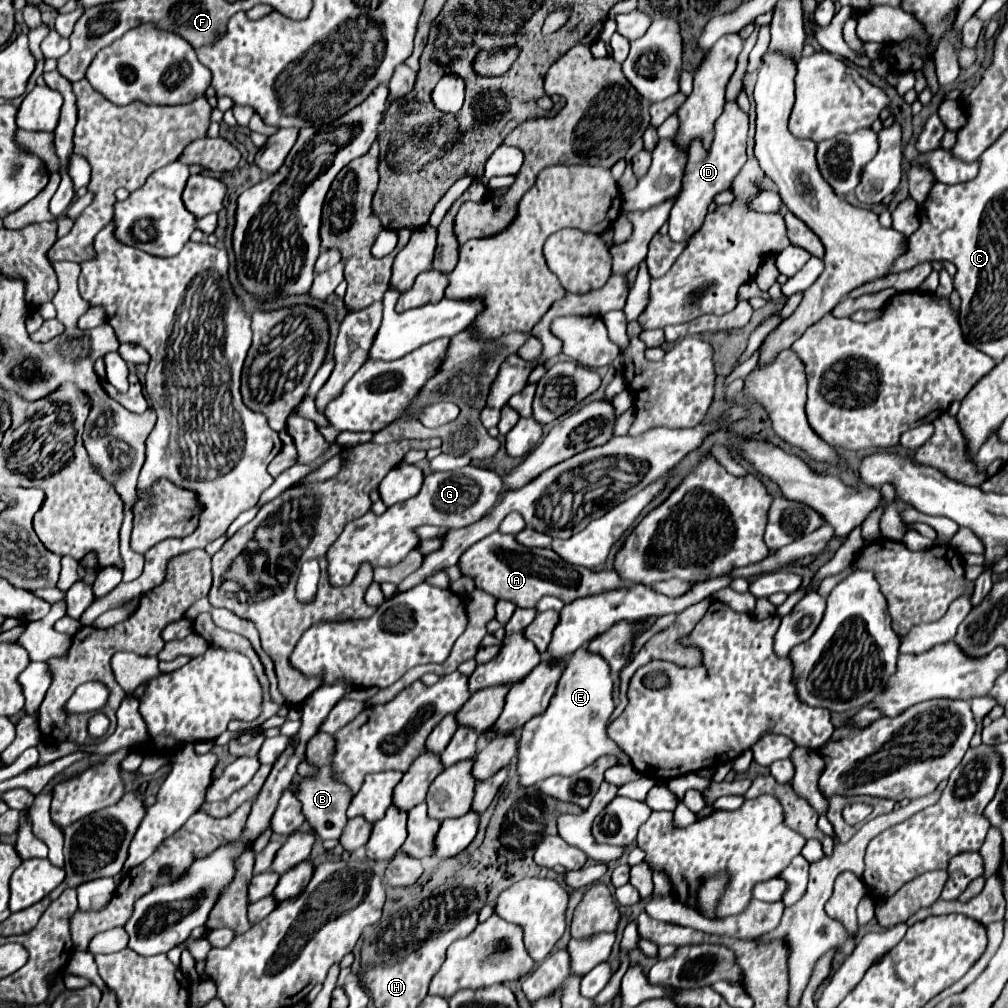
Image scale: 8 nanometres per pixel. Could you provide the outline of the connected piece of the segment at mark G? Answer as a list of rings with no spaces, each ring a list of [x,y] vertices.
[[[466,465],[456,471],[430,473],[422,483],[420,493],[414,495],[412,499],[388,507],[384,515],[374,515],[372,511],[368,511],[366,515],[362,515],[360,519],[354,519],[344,527],[342,535],[326,553],[326,559],[330,563],[328,565],[330,583],[334,587],[348,585],[354,579],[362,561],[372,563],[372,567],[396,565],[406,557],[410,549],[418,545],[420,539],[414,533],[418,525],[428,523],[428,525],[438,525],[446,529],[458,529],[478,521],[498,501],[500,487],[502,487],[500,475],[496,475],[490,469],[480,469],[472,465]]]

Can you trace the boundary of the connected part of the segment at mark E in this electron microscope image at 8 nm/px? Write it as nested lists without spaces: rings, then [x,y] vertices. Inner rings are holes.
[[[582,647],[566,659],[548,709],[522,727],[518,741],[520,785],[532,787],[552,775],[574,775],[602,755],[614,755],[620,765],[630,763],[624,749],[620,749],[618,743],[614,743],[606,733],[610,715],[614,711],[612,687],[614,681],[610,677],[610,667],[604,659],[600,659],[600,655]]]

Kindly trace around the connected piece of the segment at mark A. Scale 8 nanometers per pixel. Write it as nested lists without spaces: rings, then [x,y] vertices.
[[[496,531],[466,549],[458,561],[458,567],[464,577],[474,579],[476,589],[488,591],[496,599],[512,601],[516,607],[522,609],[536,607],[536,603],[544,595],[558,597],[564,605],[568,605],[580,597],[600,595],[612,589],[626,587],[626,583],[614,571],[592,571],[570,565],[566,561],[562,561],[560,565],[560,561],[562,559],[552,549],[528,549],[516,543],[514,535],[504,535]]]

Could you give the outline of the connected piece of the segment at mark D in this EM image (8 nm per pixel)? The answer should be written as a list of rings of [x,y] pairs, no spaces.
[[[726,101],[722,115],[714,123],[714,139],[710,149],[700,143],[700,139],[694,139],[690,143],[690,157],[686,165],[684,185],[678,193],[674,207],[670,211],[670,239],[672,241],[686,241],[690,239],[704,223],[708,205],[712,203],[714,195],[728,189],[740,167],[746,163],[746,135],[748,135],[748,115],[740,109],[736,101]]]

